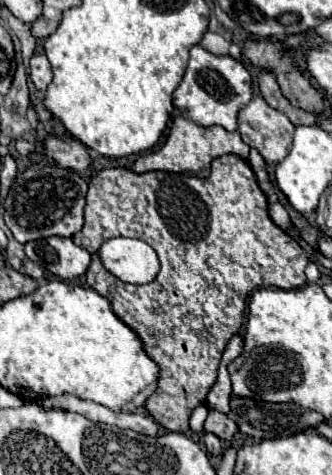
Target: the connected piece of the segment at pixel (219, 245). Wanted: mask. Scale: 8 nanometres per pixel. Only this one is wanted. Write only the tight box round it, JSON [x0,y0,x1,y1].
[73,155,309,433]

